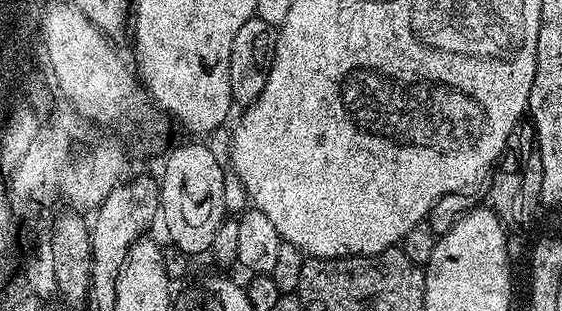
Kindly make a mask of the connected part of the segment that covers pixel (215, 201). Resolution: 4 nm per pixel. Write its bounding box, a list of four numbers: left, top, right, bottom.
[160,141,227,256]

